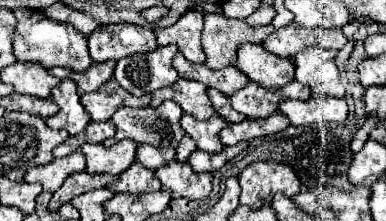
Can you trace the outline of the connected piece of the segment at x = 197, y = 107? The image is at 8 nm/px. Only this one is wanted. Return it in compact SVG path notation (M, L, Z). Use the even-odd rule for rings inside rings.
M178 78L172 86L152 92L150 106L160 106L164 100L178 102L186 114L192 114L198 120L208 120L214 114L214 108L206 94L206 86L202 82Z

